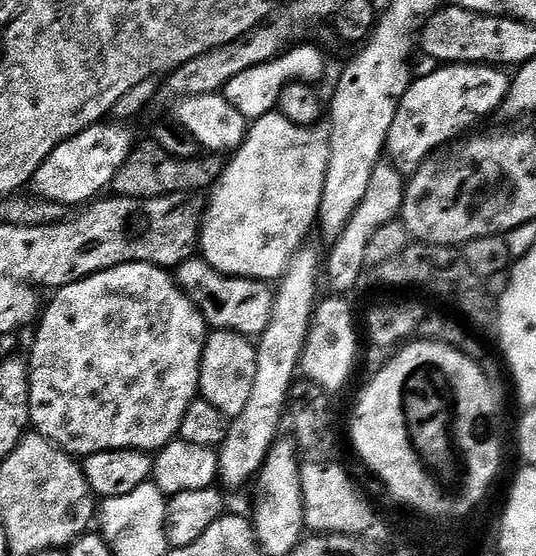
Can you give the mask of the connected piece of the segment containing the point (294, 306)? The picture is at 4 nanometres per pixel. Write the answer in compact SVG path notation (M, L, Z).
M304 246L296 252L291 265L278 281L273 318L269 318L269 326L265 326L262 336L258 337L255 349L257 379L253 381L253 395L249 397L245 410L241 410L241 414L230 421L227 436L218 451L219 474L224 489L239 488L249 483L255 475L258 477L271 447L280 435L279 423L282 420L284 423L289 408L291 390L301 368L311 320L321 296L319 276L321 280L321 256L319 260L318 254L310 246Z

